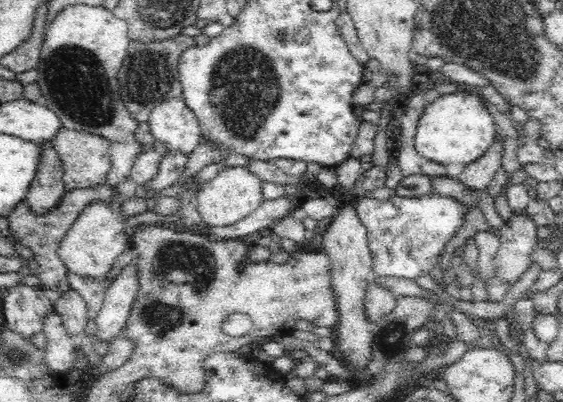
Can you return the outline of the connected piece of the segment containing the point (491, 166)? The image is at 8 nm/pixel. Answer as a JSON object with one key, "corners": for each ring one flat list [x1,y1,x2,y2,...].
{"corners":[[500,130,497,131,494,142,488,150,477,161,465,166,464,171,459,175,459,180,467,184,469,188,477,190,478,194,487,189,490,179,501,167,501,155,503,155,504,139,506,137]]}

